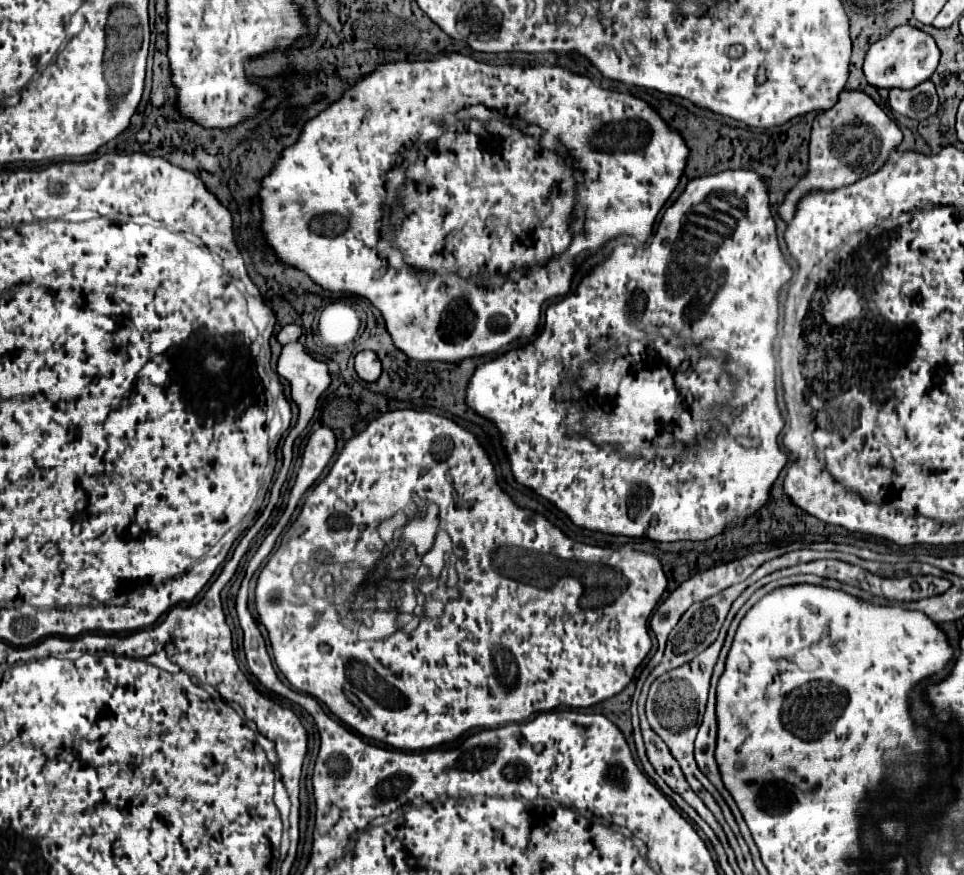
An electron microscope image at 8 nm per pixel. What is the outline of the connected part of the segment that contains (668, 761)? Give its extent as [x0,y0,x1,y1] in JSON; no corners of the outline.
[641,713,729,849]

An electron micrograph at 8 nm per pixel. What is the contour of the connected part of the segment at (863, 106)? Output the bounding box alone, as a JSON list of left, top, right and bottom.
[777,91,901,223]

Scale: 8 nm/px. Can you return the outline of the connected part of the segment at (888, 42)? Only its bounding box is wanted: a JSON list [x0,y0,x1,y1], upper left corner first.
[863,25,939,89]

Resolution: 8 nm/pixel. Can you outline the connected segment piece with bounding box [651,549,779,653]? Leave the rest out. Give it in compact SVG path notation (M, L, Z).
M777 549L775 551L761 551L761 553L751 553L751 555L747 555L747 557L741 557L741 559L735 559L735 561L729 561L729 563L721 563L721 565L715 565L715 567L711 567L711 569L707 569L707 571L701 571L701 573L695 573L691 579L687 579L687 581L683 581L671 595L669 595L669 599L667 601L663 601L659 607L657 607L657 611L655 611L655 615L651 617L651 629L653 629L653 633L655 633L655 637L657 637L657 643L659 643L659 653L663 651L663 647L665 647L665 641L667 641L667 635L669 635L669 631L677 625L677 621L679 621L679 617L695 603L695 601L703 601L703 599L707 599L707 597L711 597L711 595L715 595L715 593L719 593L719 591L723 591L723 589L727 589L727 587L731 587L731 585L735 585L735 583L739 583L739 581L745 581L759 565L763 565L765 561L769 561L769 559L773 559L773 557L777 557L779 553L777 553Z

